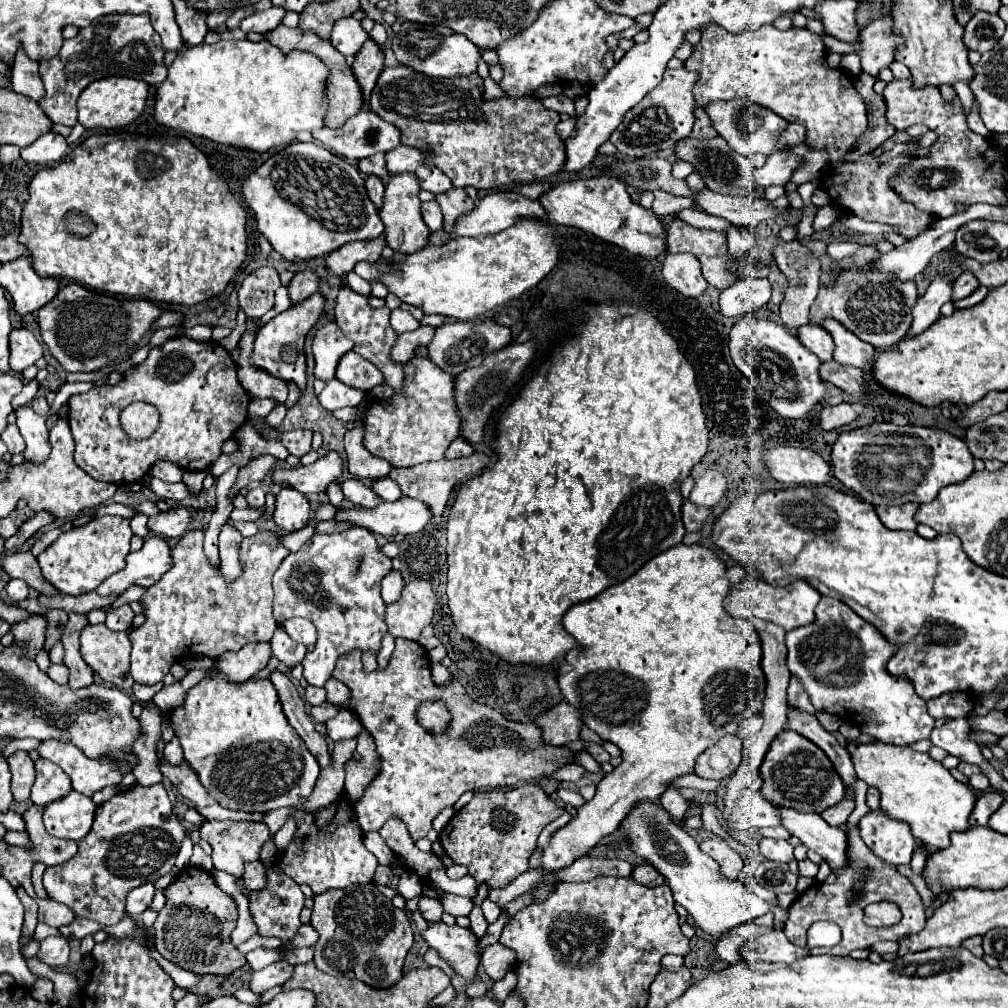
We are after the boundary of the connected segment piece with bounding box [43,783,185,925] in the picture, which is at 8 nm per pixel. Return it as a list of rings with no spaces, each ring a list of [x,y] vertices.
[[[161,783],[117,793],[95,811],[91,833],[77,841],[79,851],[63,865],[47,867],[43,885],[47,895],[69,905],[77,917],[117,925],[125,917],[127,893],[143,883],[155,883],[173,867],[185,839],[181,823],[171,813],[171,801]]]

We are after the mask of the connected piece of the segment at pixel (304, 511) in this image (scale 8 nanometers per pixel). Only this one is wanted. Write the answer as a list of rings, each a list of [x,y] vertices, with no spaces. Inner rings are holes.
[[[283,487],[279,491],[273,513],[273,519],[279,529],[297,531],[305,527],[309,523],[309,513],[311,513],[309,499],[301,491],[295,491],[293,487]]]

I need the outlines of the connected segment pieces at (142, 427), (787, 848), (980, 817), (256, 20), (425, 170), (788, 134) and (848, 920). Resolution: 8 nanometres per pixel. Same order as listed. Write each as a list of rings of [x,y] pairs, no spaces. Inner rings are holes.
[[[131,403],[121,413],[121,427],[131,439],[143,441],[159,427],[159,411],[149,403]]]
[[[761,839],[761,855],[777,863],[791,863],[795,859],[793,845],[789,841],[777,841],[777,839]]]
[[[985,791],[979,795],[975,809],[971,813],[971,825],[987,825],[989,817],[999,809],[999,805],[1005,801],[1005,797],[999,791]]]
[[[271,7],[267,11],[257,11],[241,21],[243,33],[267,33],[273,31],[277,25],[281,25],[281,19],[285,15],[283,7]]]
[[[423,165],[423,167],[419,167],[415,171],[415,175],[419,177],[421,189],[431,191],[433,195],[451,189],[451,179],[447,179],[447,175],[443,175],[443,171],[439,171],[439,167],[427,167],[427,165]]]
[[[789,123],[787,129],[783,131],[783,135],[779,137],[779,143],[777,143],[777,149],[793,149],[795,145],[803,143],[805,141],[805,127],[799,125],[799,123]]]
[[[849,831],[849,867],[847,871],[837,875],[837,883],[833,885],[819,885],[817,889],[807,889],[791,907],[789,907],[789,919],[785,925],[785,935],[791,943],[799,945],[799,947],[807,947],[807,929],[815,923],[815,921],[833,921],[841,927],[843,931],[843,941],[835,947],[815,947],[811,949],[811,955],[821,955],[821,953],[831,953],[831,955],[849,955],[855,949],[869,949],[873,943],[877,941],[899,941],[907,935],[919,933],[925,923],[927,923],[927,915],[925,915],[925,907],[921,903],[919,893],[915,891],[915,887],[911,885],[911,881],[907,877],[903,877],[895,867],[879,861],[869,847],[861,841],[859,831]],[[875,901],[891,901],[897,903],[901,907],[903,919],[893,925],[893,927],[885,927],[885,929],[873,929],[867,927],[863,923],[863,907],[867,907],[869,903]]]

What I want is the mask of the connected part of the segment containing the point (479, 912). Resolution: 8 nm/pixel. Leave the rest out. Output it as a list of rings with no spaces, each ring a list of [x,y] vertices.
[[[473,905],[473,911],[471,911],[471,931],[479,939],[483,939],[487,935],[487,927],[489,927],[489,923],[487,923],[487,919],[483,915],[483,909],[479,905]]]

